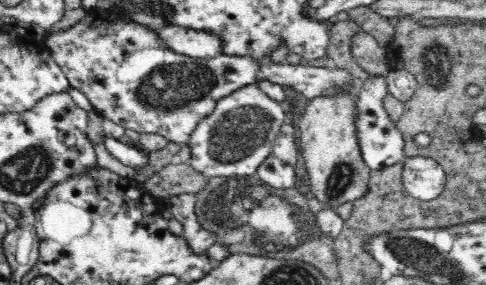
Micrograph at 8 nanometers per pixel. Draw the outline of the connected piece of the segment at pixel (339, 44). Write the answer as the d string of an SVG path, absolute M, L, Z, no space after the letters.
M351 19L346 21L334 20L330 25L327 55L333 59L337 68L350 72L356 80L363 82L371 76L357 63L350 50L352 37L359 30L361 28Z

